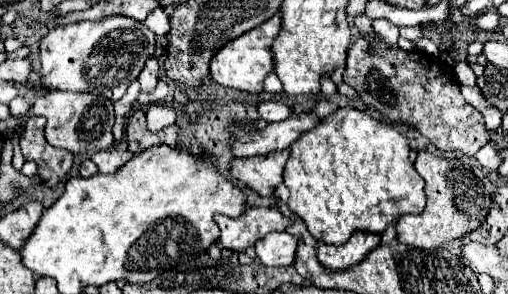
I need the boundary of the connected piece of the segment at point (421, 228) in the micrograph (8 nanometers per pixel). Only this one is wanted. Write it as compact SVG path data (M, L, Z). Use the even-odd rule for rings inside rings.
M425 150L415 160L417 174L425 180L427 206L419 216L399 216L395 222L397 240L415 248L439 248L447 242L459 240L479 228L491 206L491 194L471 168L463 166L457 158L437 158Z

